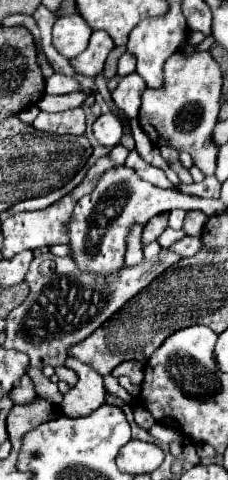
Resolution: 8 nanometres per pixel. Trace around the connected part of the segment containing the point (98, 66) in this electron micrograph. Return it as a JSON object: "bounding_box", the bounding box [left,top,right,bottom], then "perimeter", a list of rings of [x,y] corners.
{"bounding_box":[71,31,113,77],"perimeter":[[[93,31],[89,47],[81,55],[71,59],[71,63],[77,69],[77,73],[95,77],[103,69],[103,63],[105,63],[111,49],[113,49],[111,37],[105,31]]]}

